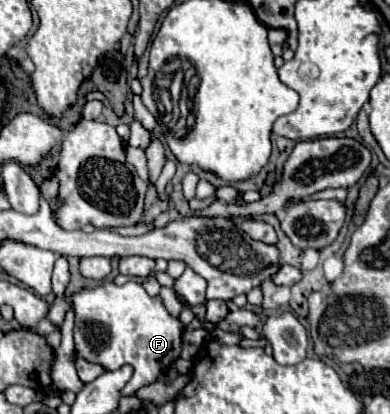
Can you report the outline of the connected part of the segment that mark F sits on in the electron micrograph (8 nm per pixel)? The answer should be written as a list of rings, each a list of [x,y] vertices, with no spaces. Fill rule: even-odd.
[[[104,282],[86,290],[86,300],[74,300],[76,326],[74,344],[80,358],[102,364],[106,370],[116,370],[122,364],[134,368],[134,378],[126,384],[124,394],[136,394],[144,384],[154,382],[180,356],[182,350],[182,322],[168,314],[160,298],[150,298],[136,282],[116,286]]]

